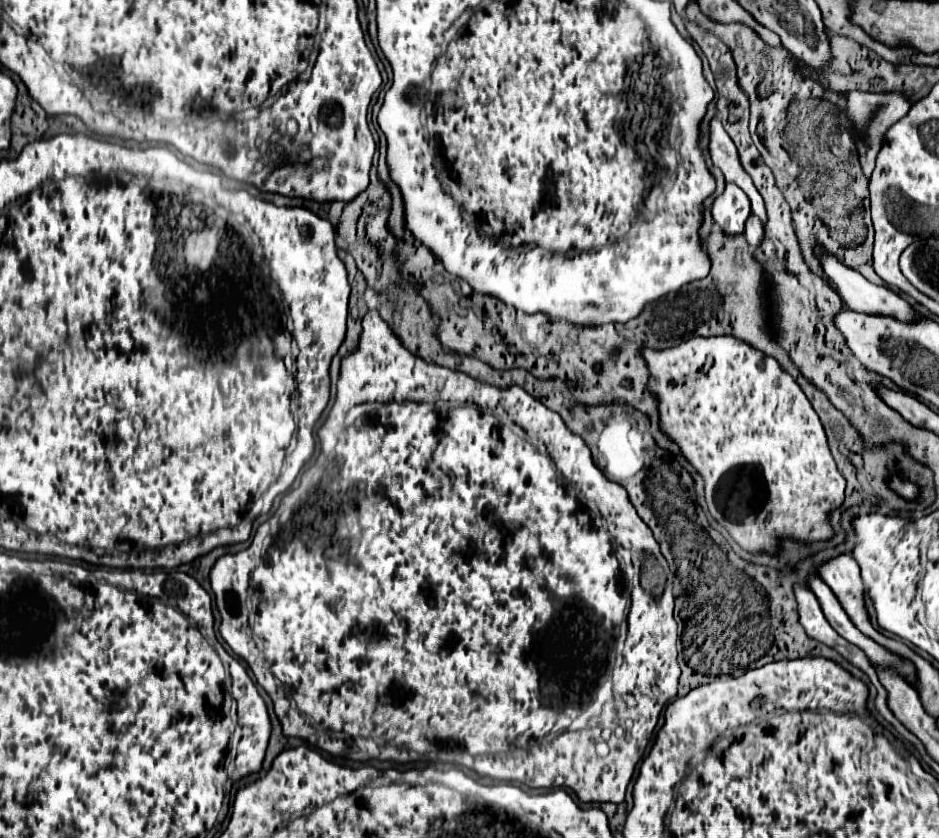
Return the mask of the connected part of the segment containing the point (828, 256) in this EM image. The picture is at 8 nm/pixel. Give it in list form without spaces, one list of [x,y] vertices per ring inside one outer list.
[[[815,244],[813,252],[827,276],[827,280],[835,286],[841,302],[849,308],[849,310],[857,310],[857,312],[865,312],[865,314],[895,314],[895,318],[919,318],[919,314],[893,290],[885,288],[885,286],[877,286],[873,282],[869,282],[867,278],[863,278],[863,274],[859,274],[857,270],[845,266],[833,252],[829,252],[823,244]]]

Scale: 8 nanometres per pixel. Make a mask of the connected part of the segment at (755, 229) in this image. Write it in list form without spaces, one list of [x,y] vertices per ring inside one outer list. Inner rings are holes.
[[[749,216],[749,222],[745,224],[745,238],[751,246],[761,246],[763,244],[763,238],[765,238],[765,230],[761,226],[761,222],[757,222],[757,216]]]

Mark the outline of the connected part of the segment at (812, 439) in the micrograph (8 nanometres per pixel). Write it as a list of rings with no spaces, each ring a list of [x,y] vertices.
[[[713,336],[713,338],[691,338],[689,342],[683,342],[681,346],[673,346],[669,350],[643,350],[647,362],[649,362],[649,370],[653,374],[653,378],[649,380],[649,388],[657,394],[657,398],[661,400],[659,404],[659,412],[661,412],[661,428],[667,432],[669,438],[673,438],[685,458],[699,470],[699,474],[705,478],[705,498],[707,498],[707,506],[709,512],[713,514],[713,518],[725,526],[729,530],[729,534],[733,536],[733,540],[749,552],[775,552],[777,548],[777,538],[783,536],[793,536],[805,542],[813,542],[813,540],[825,540],[833,536],[833,530],[829,526],[829,510],[841,506],[843,502],[843,492],[845,492],[845,478],[841,476],[841,472],[835,466],[835,460],[831,456],[829,444],[827,444],[827,436],[825,430],[821,426],[821,420],[817,416],[817,412],[813,410],[811,402],[807,400],[807,396],[803,394],[803,390],[799,388],[799,384],[781,370],[781,366],[777,364],[775,358],[765,356],[763,352],[759,352],[757,348],[733,338],[733,336]]]

